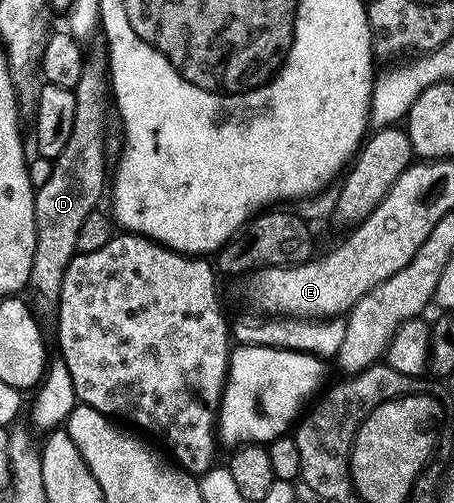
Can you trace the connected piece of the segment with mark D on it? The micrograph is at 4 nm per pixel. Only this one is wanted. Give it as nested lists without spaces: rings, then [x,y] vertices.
[[[103,45],[96,46],[91,51],[87,51],[84,67],[82,68],[82,76],[78,76],[78,84],[76,85],[76,107],[74,108],[74,132],[70,132],[70,140],[66,144],[66,148],[51,163],[52,171],[48,174],[48,179],[44,183],[39,183],[36,190],[36,251],[34,252],[34,264],[32,265],[31,289],[36,289],[36,294],[45,302],[46,305],[55,307],[60,300],[60,289],[62,288],[62,276],[66,272],[66,268],[70,264],[70,260],[75,256],[76,241],[78,240],[78,230],[82,228],[82,220],[86,220],[86,216],[91,210],[97,209],[100,193],[106,190],[106,174],[104,178],[104,129],[108,126],[108,106],[110,110],[110,75],[108,73],[108,56]]]

